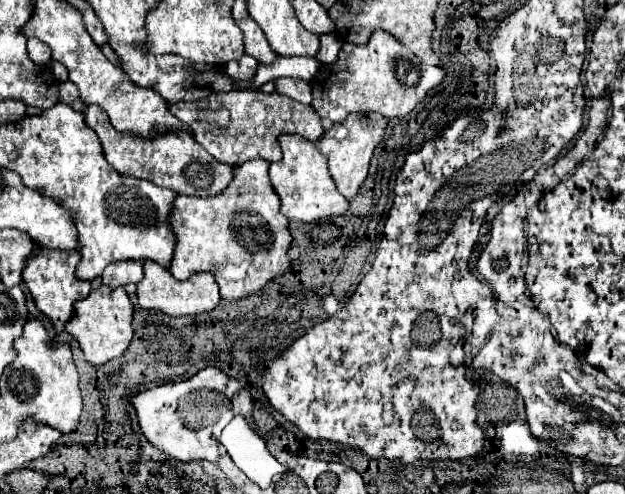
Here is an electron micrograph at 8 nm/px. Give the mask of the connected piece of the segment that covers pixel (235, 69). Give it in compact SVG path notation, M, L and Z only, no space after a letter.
M244 54L240 60L230 60L226 64L224 72L234 80L250 80L254 76L256 68L258 68L258 62L252 56Z

